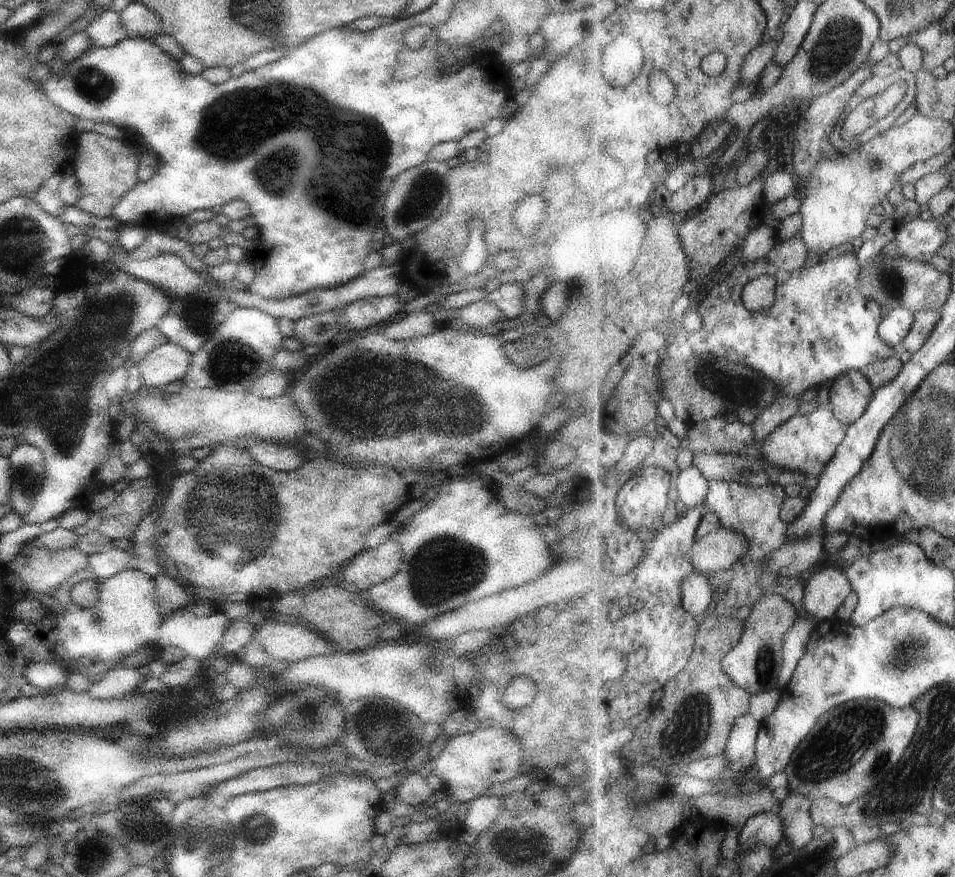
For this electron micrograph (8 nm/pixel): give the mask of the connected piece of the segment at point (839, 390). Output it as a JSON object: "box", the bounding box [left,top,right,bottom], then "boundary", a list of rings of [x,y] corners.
{"box":[831,370,876,426],"boundary":[[[848,370],[834,381],[831,404],[836,416],[852,426],[866,414],[876,389],[861,370]]]}

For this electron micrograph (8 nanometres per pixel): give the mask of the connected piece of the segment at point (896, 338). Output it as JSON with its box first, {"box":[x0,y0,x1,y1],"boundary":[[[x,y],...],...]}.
{"box":[879,308,916,348],"boundary":[[[898,308],[885,316],[879,328],[880,336],[892,348],[901,347],[914,330],[914,324],[916,324],[916,312],[908,308]]]}

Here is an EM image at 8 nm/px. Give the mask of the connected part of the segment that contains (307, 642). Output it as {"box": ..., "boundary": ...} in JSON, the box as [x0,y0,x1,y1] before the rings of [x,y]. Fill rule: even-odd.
{"box":[253,622,336,663],"boundary":[[[268,622],[257,629],[253,638],[276,660],[292,663],[308,657],[328,656],[336,646],[302,625]]]}

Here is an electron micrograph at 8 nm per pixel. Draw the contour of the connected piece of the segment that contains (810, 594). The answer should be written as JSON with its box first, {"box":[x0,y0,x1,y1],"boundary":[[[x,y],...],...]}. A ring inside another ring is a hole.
{"box":[803,566,853,621],"boundary":[[[828,566],[816,573],[804,590],[803,604],[806,612],[825,621],[837,616],[853,594],[853,584],[845,570]]]}

